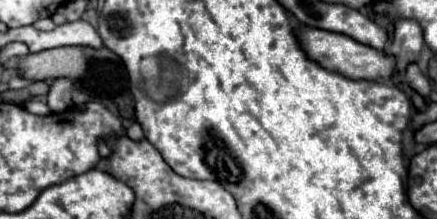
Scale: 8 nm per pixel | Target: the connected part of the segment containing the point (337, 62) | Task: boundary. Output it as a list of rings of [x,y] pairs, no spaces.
[[[307,29],[305,33],[299,33],[299,43],[305,49],[307,57],[317,61],[321,67],[329,71],[339,71],[341,75],[355,79],[355,81],[377,81],[377,79],[391,79],[391,73],[395,73],[395,61],[387,57],[387,53],[371,49],[369,45],[363,45],[343,33],[331,33],[323,29]]]

